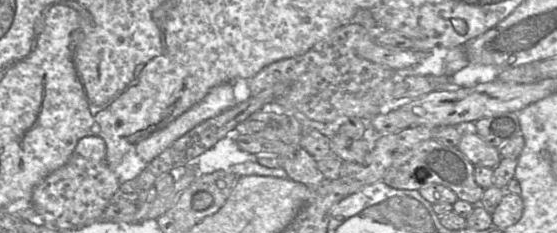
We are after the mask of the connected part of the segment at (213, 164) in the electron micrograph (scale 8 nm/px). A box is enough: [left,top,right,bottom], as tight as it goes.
[169,122,256,181]

